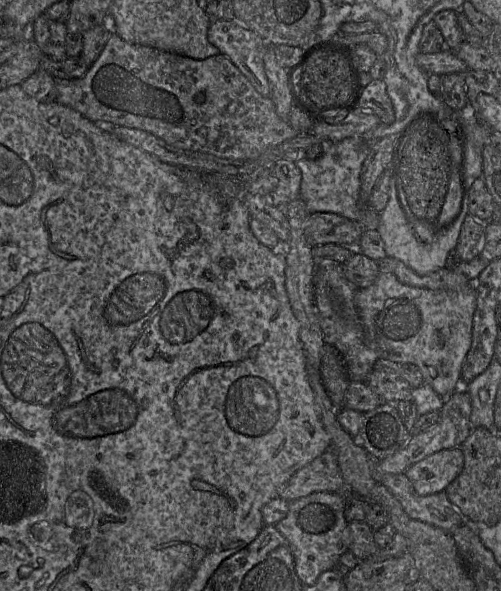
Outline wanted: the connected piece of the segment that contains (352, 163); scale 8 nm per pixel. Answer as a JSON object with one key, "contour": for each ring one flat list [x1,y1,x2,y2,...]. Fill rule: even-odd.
{"contour":[[370,135,348,137,333,142,330,149,317,159,304,157,296,162,302,174,300,197,310,214,335,213,361,223,365,230,377,229,380,214,368,205,360,204,361,171,372,144]]}

